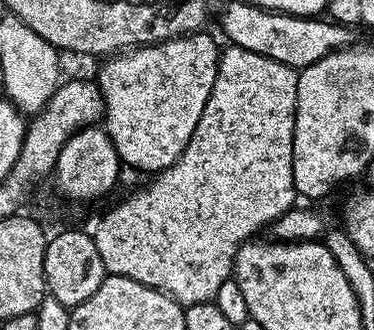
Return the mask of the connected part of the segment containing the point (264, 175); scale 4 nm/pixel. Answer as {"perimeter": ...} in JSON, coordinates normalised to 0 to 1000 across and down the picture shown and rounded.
{"perimeter":[[[610,133],[594,152],[586,176],[580,239],[570,252],[570,276],[559,288],[559,312],[548,312],[548,336],[527,373],[527,397],[505,421],[495,458],[447,512],[412,527],[385,573],[350,585],[321,621],[307,621],[265,670],[265,685],[249,694],[259,736],[259,761],[270,761],[270,797],[281,797],[289,830],[302,839],[356,845],[366,858],[388,858],[388,870],[409,870],[420,882],[497,930],[516,918],[572,912],[580,882],[591,882],[591,858],[620,848],[634,761],[666,727],[684,715],[690,694],[711,697],[725,673],[738,670],[762,639],[791,618],[794,588],[783,555],[783,385],[789,382],[789,327],[794,324],[794,252],[799,221],[709,167],[679,164],[676,155],[650,152],[634,136]]]}

